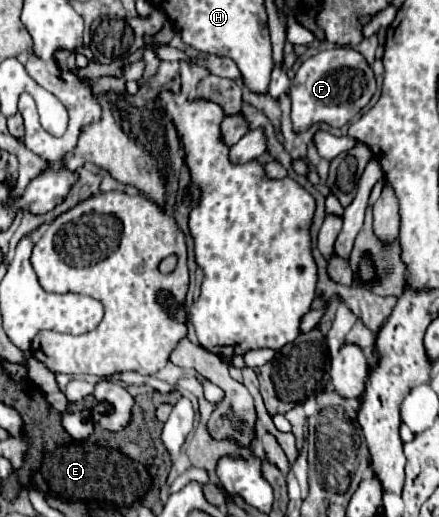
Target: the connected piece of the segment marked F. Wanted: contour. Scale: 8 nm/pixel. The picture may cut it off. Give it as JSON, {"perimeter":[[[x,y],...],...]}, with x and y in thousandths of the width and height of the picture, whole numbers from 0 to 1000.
{"perimeter":[[[793,89],[724,101],[679,132],[670,147],[670,166],[661,170],[670,251],[697,251],[706,240],[724,232],[747,236],[761,248],[774,248],[843,197],[852,178],[852,143],[820,101]]]}

